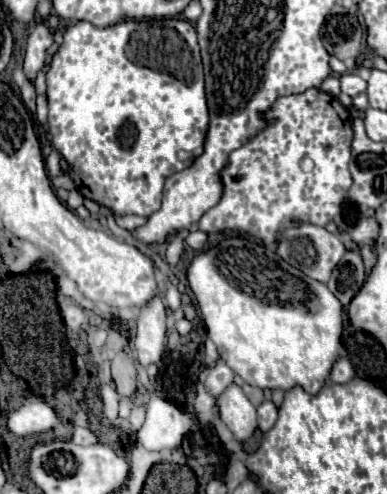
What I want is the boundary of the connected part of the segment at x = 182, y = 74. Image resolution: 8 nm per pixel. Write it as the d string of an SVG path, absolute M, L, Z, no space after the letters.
M80 20L66 28L64 42L50 60L46 84L48 126L54 148L68 162L78 192L118 216L150 216L156 212L162 202L164 180L188 168L202 154L208 106L196 30L188 20L120 20L104 28Z

